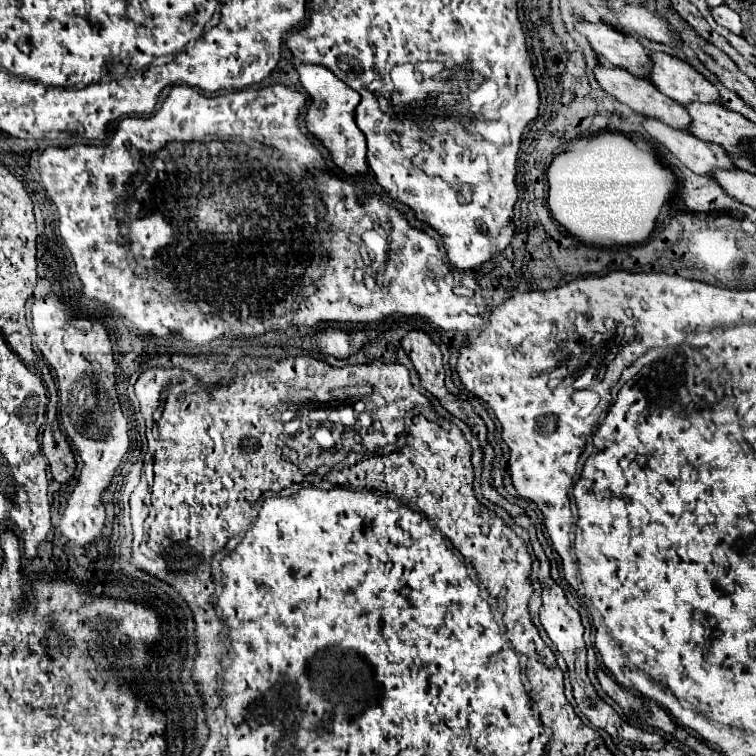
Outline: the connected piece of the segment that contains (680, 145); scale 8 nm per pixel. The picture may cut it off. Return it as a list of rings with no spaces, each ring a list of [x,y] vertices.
[[[645,118],[643,126],[659,144],[669,148],[695,174],[713,176],[713,172],[721,168],[735,170],[729,154],[717,144],[703,142],[693,134],[665,126],[663,122],[657,122],[653,118]]]

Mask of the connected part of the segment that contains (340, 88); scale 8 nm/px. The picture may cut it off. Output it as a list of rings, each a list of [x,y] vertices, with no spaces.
[[[299,64],[299,82],[309,94],[311,102],[305,112],[305,126],[307,132],[315,138],[321,140],[321,144],[329,150],[329,156],[333,164],[343,170],[347,176],[367,176],[369,166],[367,166],[367,144],[365,136],[355,124],[355,108],[361,100],[353,88],[345,86],[333,72],[329,72],[325,66],[315,66],[315,64]]]

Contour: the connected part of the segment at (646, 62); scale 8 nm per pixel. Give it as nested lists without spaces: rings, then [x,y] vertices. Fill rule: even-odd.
[[[579,22],[577,30],[583,36],[587,36],[593,50],[605,60],[609,60],[613,66],[623,68],[637,78],[649,80],[653,60],[649,52],[633,36],[627,36],[615,30],[613,26],[591,24],[591,22]],[[639,50],[641,50],[641,64],[639,64]]]

